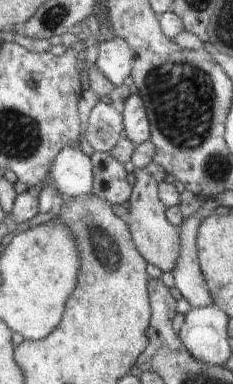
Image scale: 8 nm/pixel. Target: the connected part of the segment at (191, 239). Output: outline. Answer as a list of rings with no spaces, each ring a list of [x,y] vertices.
[[[199,209],[178,227],[182,249],[177,267],[172,273],[175,287],[178,288],[182,297],[190,303],[191,307],[196,309],[214,304],[197,256],[197,231],[203,219],[203,212]]]

